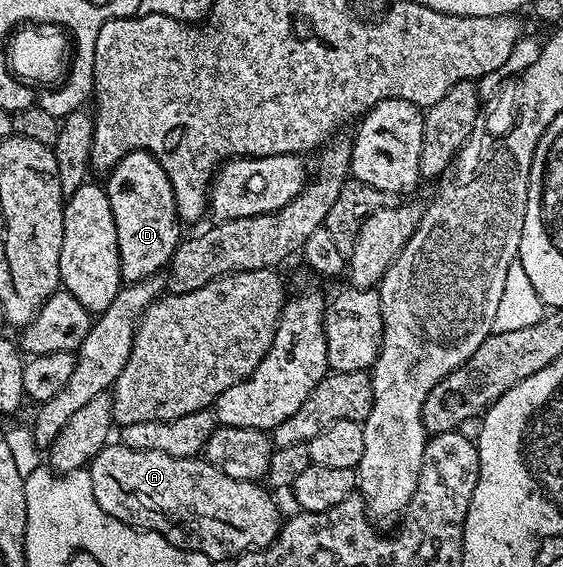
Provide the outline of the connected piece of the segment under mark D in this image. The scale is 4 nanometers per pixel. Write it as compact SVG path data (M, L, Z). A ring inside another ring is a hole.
M136 149L114 169L108 170L109 182L103 188L115 215L115 231L119 243L119 267L122 282L142 281L158 276L168 266L173 252L182 240L182 222L177 216L177 204L167 171L147 151Z

